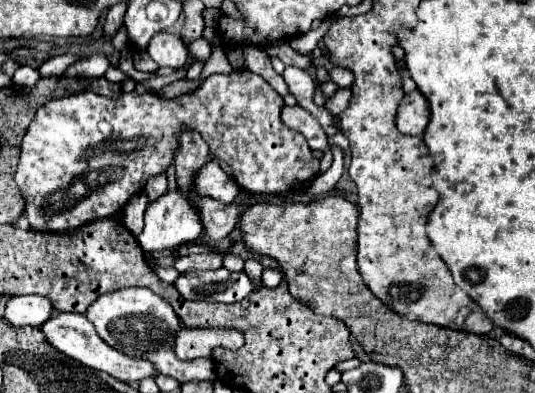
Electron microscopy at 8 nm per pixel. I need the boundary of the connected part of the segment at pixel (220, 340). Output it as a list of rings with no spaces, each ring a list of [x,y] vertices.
[[[181,328],[177,332],[175,340],[175,350],[177,358],[181,360],[193,360],[207,356],[211,358],[211,350],[215,346],[225,346],[225,348],[239,348],[243,346],[243,336],[235,330],[191,330],[191,328]]]

